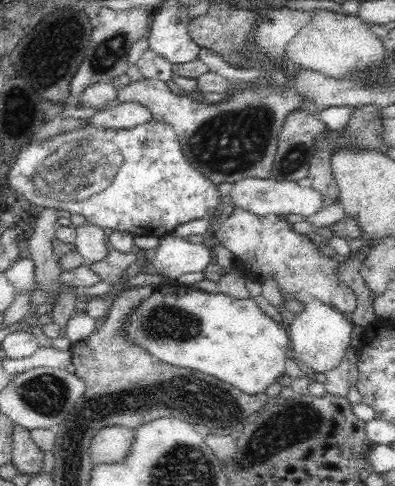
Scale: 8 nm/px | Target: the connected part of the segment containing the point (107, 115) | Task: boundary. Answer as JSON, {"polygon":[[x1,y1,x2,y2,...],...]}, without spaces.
{"polygon":[[136,102,120,103,107,110,97,111,87,118,87,124,114,130,128,130,152,120,151,112]]}

